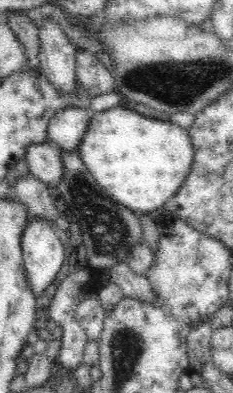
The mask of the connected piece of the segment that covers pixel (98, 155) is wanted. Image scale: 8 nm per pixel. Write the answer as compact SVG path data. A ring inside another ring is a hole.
M116 106L91 114L88 130L79 146L79 155L87 171L102 190L114 201L137 214L160 212L188 178L194 162L194 147L188 131L169 120L146 117L132 110Z

